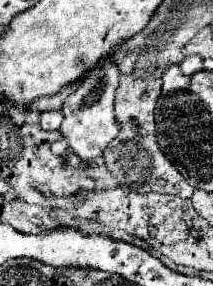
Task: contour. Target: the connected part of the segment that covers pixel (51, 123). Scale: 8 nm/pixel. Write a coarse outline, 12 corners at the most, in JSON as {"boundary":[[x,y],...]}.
{"boundary":[[61,111],[41,113],[43,129],[59,129],[63,123]]}

